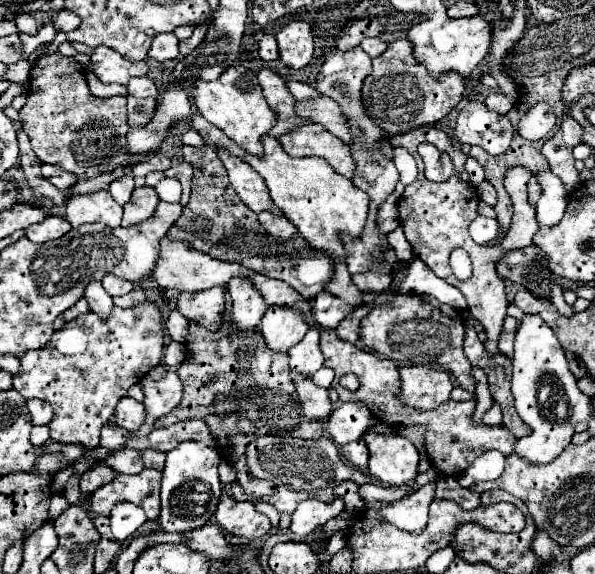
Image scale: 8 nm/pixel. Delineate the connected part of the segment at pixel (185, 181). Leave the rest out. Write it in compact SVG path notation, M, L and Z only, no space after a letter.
M181 161L181 163L177 163L177 165L171 165L171 167L165 171L165 175L167 175L167 177L181 179L181 185L183 185L181 203L185 203L185 201L187 201L187 197L189 197L189 191L191 191L189 181L193 179L193 167L189 167L185 161Z

